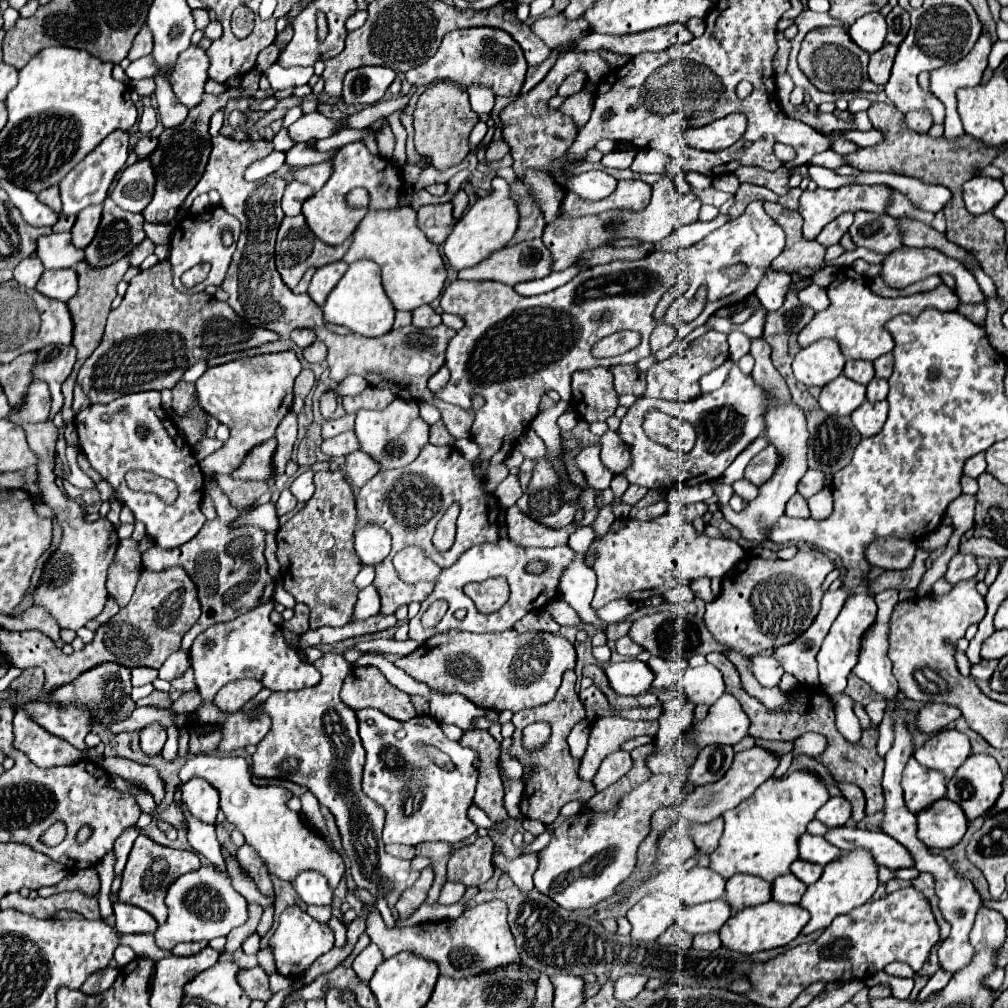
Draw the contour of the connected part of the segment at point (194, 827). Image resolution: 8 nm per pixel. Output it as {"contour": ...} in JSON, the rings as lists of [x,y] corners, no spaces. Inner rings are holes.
{"contour":[[[181,802],[179,808],[183,812],[187,824],[189,824],[189,834],[187,834],[187,838],[189,838],[191,848],[193,848],[195,852],[203,854],[203,856],[205,856],[211,864],[215,864],[219,870],[225,870],[225,862],[223,862],[223,858],[221,858],[221,844],[219,844],[219,840],[217,840],[217,836],[215,836],[215,826],[209,826],[209,824],[205,824],[205,822],[197,820],[183,802]]]}

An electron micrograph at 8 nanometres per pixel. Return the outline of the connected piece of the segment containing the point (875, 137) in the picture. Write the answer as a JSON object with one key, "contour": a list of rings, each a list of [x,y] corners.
{"contour":[[[853,130],[853,132],[843,132],[843,138],[857,144],[859,148],[863,148],[863,146],[873,146],[873,144],[881,142],[883,134],[875,132],[875,130],[869,130],[869,132],[855,132]]]}

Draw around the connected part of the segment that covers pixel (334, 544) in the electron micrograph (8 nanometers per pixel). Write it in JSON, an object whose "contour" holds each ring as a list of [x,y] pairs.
{"contour":[[[339,470],[315,472],[315,486],[317,490],[303,510],[277,530],[277,560],[281,564],[283,588],[293,594],[297,602],[309,606],[311,628],[337,628],[353,620],[359,594],[359,588],[353,584],[363,568],[353,544],[357,510],[351,488]]]}

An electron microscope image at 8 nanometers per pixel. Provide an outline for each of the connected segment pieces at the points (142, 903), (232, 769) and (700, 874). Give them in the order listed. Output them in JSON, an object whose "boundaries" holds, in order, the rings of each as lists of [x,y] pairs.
{"boundaries":[[[[137,836],[135,846],[127,860],[125,872],[123,872],[123,886],[119,890],[119,900],[147,910],[151,916],[155,916],[155,920],[159,924],[163,924],[165,916],[167,916],[167,908],[165,908],[163,900],[165,900],[165,892],[167,892],[169,884],[173,884],[181,874],[193,872],[199,866],[201,866],[201,862],[195,852],[165,848],[165,846],[155,844],[147,836]]],[[[197,754],[191,756],[185,766],[179,770],[179,780],[187,782],[191,776],[205,778],[221,794],[221,810],[227,822],[241,830],[245,842],[255,848],[255,852],[265,860],[271,874],[285,882],[293,882],[295,876],[303,870],[315,870],[329,880],[331,888],[337,888],[345,866],[337,852],[329,850],[325,840],[317,836],[313,828],[303,824],[301,814],[291,812],[285,802],[291,798],[291,792],[281,786],[255,786],[251,782],[249,764],[245,758],[237,756],[215,756],[215,754]]],[[[695,866],[689,872],[677,872],[675,868],[669,868],[657,876],[653,884],[665,886],[665,890],[673,892],[687,906],[723,898],[725,892],[725,878],[703,866]]]]}

